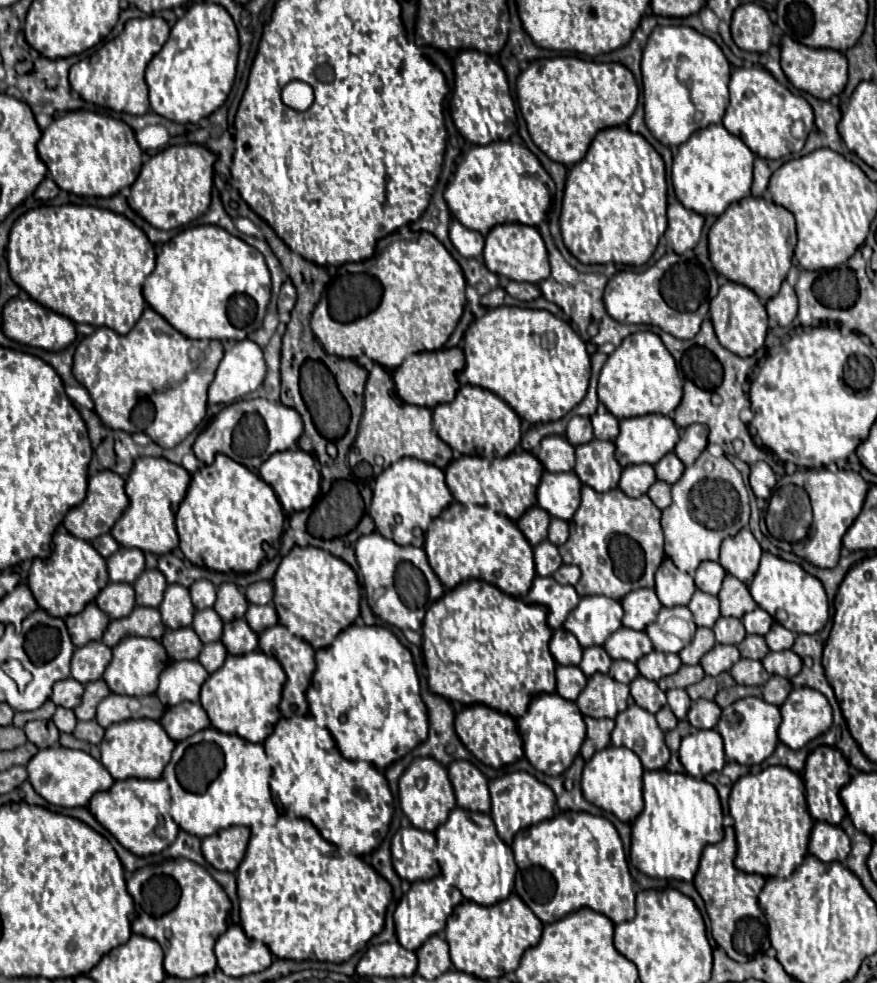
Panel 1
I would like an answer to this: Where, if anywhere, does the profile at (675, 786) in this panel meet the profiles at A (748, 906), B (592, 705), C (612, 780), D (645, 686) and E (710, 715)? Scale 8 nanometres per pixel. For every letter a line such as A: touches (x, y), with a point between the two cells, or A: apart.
A: touches (703, 850)
B: apart
C: touches (642, 797)
D: apart
E: apart

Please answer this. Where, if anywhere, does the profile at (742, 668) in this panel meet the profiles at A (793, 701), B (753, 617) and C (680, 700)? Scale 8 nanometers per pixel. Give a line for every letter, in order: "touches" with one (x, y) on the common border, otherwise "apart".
A: apart
B: apart
C: apart

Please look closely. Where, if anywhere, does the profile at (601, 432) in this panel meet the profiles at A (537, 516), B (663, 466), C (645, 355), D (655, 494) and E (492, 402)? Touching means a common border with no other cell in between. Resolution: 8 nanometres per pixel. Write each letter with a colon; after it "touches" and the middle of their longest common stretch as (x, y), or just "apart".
A: apart
B: apart
C: touches (609, 410)
D: apart
E: apart

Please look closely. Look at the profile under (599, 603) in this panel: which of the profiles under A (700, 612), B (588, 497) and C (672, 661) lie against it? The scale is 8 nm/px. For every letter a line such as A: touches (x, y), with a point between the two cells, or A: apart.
A: apart
B: touches (601, 595)
C: apart

